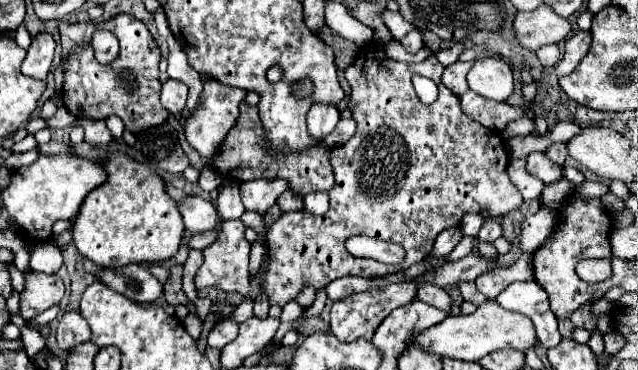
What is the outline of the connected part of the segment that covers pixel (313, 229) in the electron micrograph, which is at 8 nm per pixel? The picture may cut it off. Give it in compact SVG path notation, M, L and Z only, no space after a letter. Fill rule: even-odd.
M366 44L366 46L372 48L362 48L356 60L344 70L344 78L352 88L350 96L352 100L348 102L348 110L356 120L356 132L352 140L348 140L338 148L332 148L330 152L330 164L334 168L336 184L328 192L330 196L328 212L324 216L312 216L304 210L282 214L268 228L268 250L270 250L268 272L256 274L254 278L250 278L248 274L250 244L244 238L242 220L222 222L218 240L204 250L204 264L196 272L196 288L216 286L222 288L224 292L240 292L250 298L256 298L260 290L264 290L270 304L284 306L286 302L294 300L296 294L306 284L320 288L346 274L368 278L368 276L386 276L404 272L412 264L422 262L430 254L436 236L446 228L458 226L466 212L478 214L482 208L486 208L490 214L508 214L522 204L518 188L510 182L506 174L510 158L504 138L498 134L498 142L494 142L496 134L492 130L484 128L480 122L470 120L460 110L460 98L442 84L444 66L436 60L436 56L430 56L420 64L402 64L390 60L384 54L384 48L376 48L378 44ZM414 74L422 74L438 84L440 96L436 102L432 104L420 102L412 86ZM354 234L366 234L384 242L400 244L406 250L406 260L396 266L386 266L376 260L354 258L344 248L344 240Z

